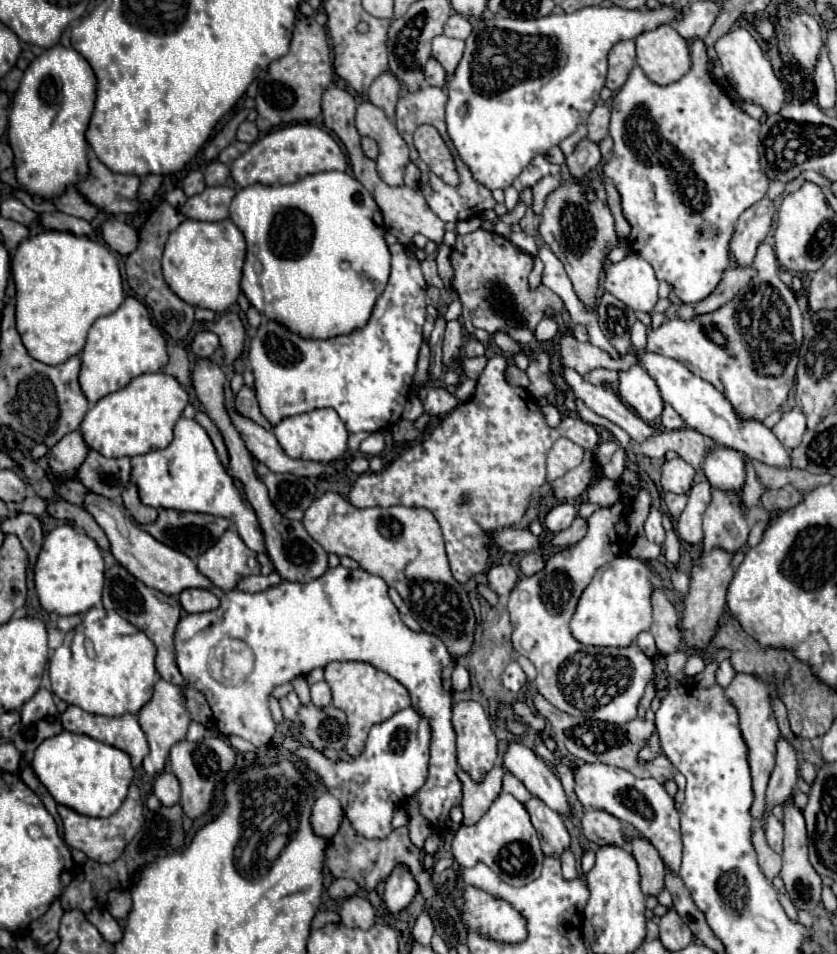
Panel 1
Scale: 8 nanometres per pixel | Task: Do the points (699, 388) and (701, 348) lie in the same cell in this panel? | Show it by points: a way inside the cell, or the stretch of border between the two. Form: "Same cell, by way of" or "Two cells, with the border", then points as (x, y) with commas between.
Two cells, with the border (662, 355), (676, 359), (678, 362), (683, 363), (685, 367), (688, 367), (691, 373), (712, 383), (729, 399), (734, 407)

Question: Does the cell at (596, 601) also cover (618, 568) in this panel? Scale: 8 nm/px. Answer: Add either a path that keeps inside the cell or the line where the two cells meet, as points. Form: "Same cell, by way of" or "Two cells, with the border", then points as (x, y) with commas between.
Same cell, by way of (614, 591)

